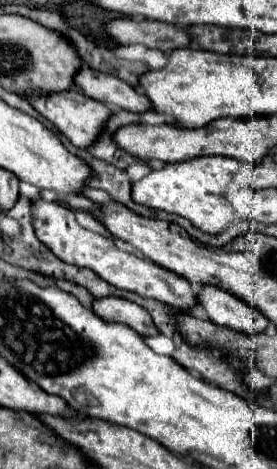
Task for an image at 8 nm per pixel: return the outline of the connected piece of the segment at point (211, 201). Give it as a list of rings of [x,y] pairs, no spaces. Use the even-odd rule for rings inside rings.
[[[204,156],[194,158],[186,162],[166,164],[162,170],[152,170],[142,180],[134,182],[132,186],[132,198],[138,204],[144,204],[152,210],[164,210],[170,214],[178,214],[192,222],[194,228],[216,236],[224,232],[232,222],[238,220],[236,212],[224,202],[224,196],[228,192],[228,184],[232,182],[232,176],[242,168],[252,168],[252,164],[240,164],[238,160],[224,158],[224,156]]]

